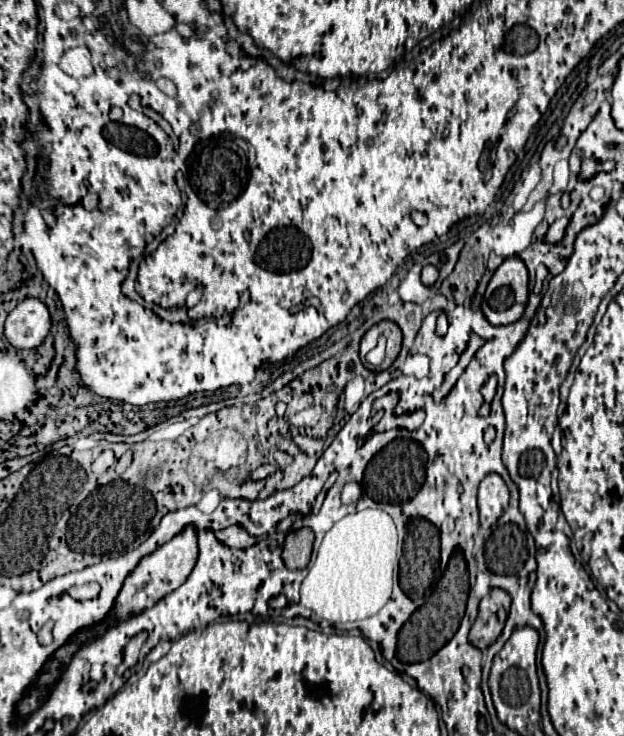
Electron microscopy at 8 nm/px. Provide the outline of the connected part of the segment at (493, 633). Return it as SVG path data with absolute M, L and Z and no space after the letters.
M491 589L491 593L481 601L479 605L479 615L471 627L469 633L469 641L477 647L477 649L487 649L499 635L503 625L497 619L497 611L501 607L509 607L511 597L503 591L503 589Z

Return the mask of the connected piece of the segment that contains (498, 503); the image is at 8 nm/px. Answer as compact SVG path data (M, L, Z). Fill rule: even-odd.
M489 473L479 485L479 521L483 529L489 529L497 523L503 515L505 507L509 505L509 489L505 481L497 473Z

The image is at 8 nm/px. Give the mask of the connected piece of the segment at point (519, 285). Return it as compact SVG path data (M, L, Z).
M519 257L505 259L487 285L481 309L489 323L509 325L521 319L529 297L527 267Z

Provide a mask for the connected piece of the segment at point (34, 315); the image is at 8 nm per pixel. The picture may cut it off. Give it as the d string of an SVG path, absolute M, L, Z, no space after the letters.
M23 299L5 319L5 337L17 349L41 345L51 329L51 317L43 301Z

